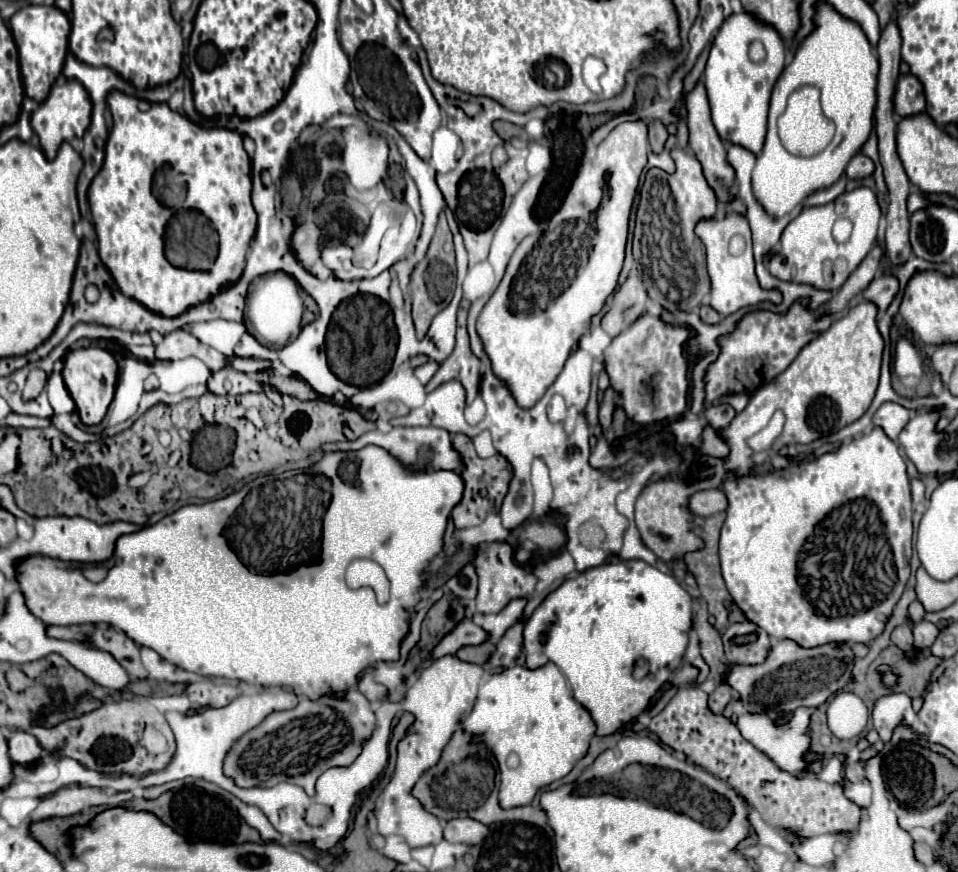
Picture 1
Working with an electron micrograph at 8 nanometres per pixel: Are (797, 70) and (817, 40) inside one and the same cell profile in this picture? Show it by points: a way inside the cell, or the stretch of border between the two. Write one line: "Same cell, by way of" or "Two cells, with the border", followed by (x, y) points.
Same cell, by way of (804, 57)

